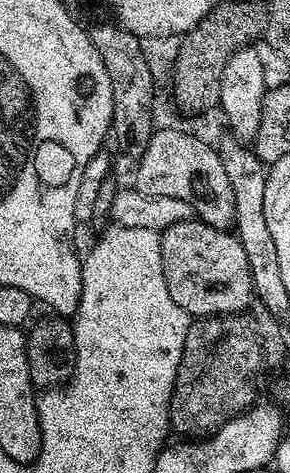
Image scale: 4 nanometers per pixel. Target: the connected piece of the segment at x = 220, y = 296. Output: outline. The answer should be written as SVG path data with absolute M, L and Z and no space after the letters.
M195 217L184 219L167 227L160 234L160 251L164 265L164 279L168 281L168 291L173 300L181 306L184 313L197 318L200 313L214 310L232 310L243 308L254 299L252 269L239 237L235 233L219 230Z

